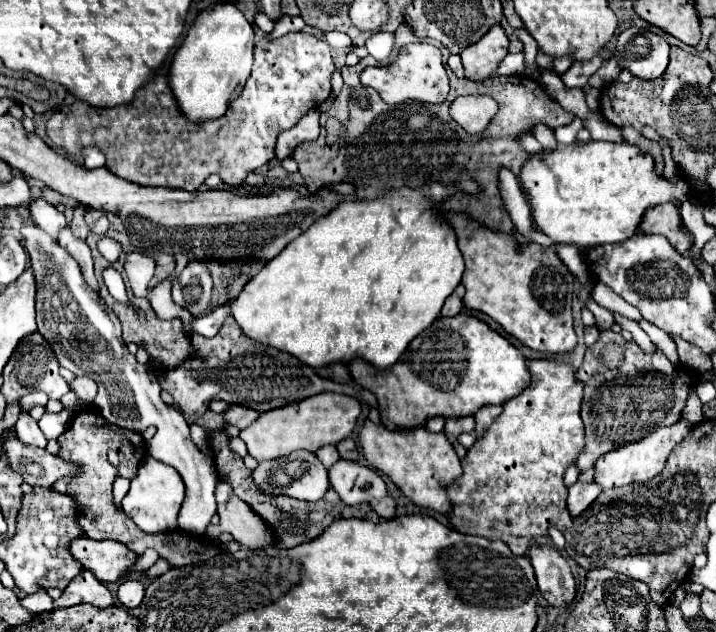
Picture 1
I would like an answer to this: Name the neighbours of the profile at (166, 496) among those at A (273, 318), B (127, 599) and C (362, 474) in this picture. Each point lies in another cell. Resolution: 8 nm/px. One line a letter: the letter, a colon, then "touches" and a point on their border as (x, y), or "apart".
A: apart
B: apart
C: apart

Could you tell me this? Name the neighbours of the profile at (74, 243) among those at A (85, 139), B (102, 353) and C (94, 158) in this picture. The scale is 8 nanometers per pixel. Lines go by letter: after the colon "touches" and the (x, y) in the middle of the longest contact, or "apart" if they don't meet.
A: apart
B: touches (78, 267)
C: apart

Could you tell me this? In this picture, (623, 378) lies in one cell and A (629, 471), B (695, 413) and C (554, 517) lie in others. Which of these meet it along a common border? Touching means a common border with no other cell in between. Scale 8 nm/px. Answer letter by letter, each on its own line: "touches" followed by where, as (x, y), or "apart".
A: touches (635, 441)
B: touches (687, 399)
C: touches (581, 415)

